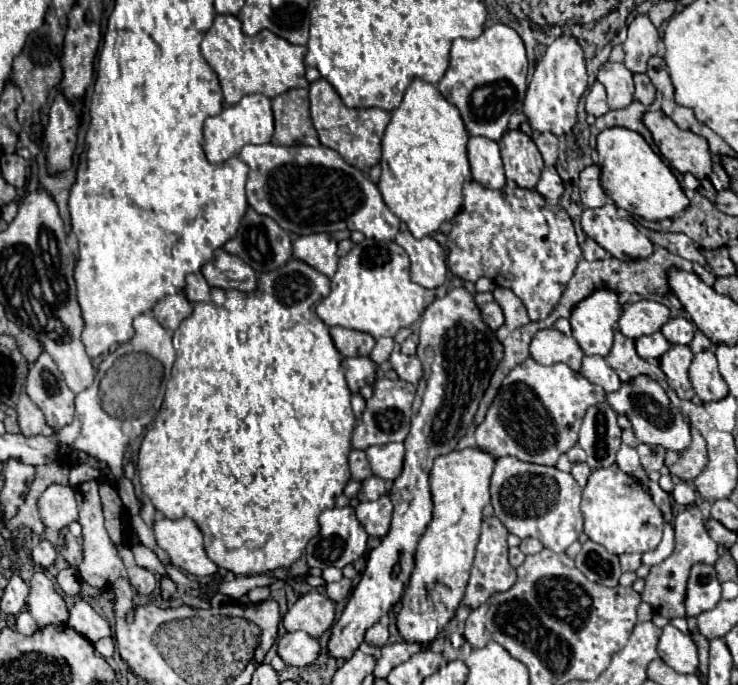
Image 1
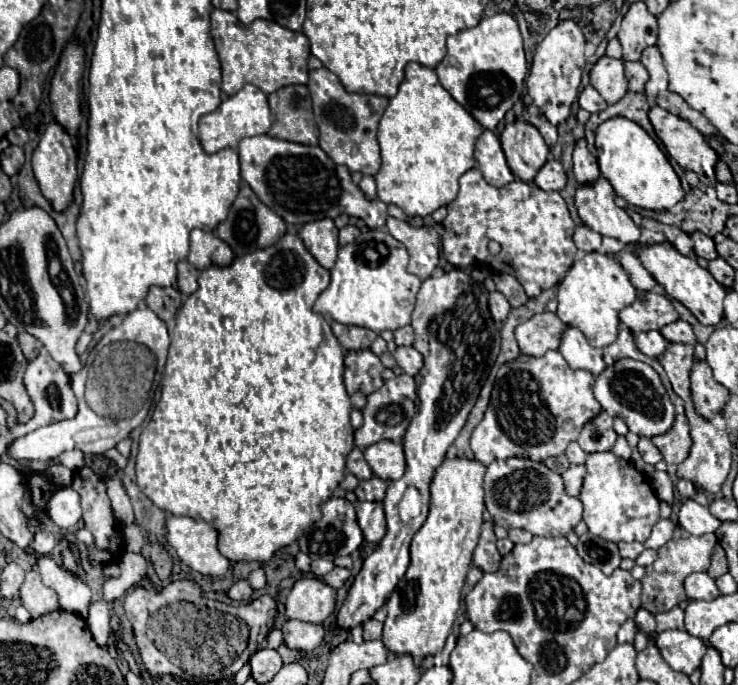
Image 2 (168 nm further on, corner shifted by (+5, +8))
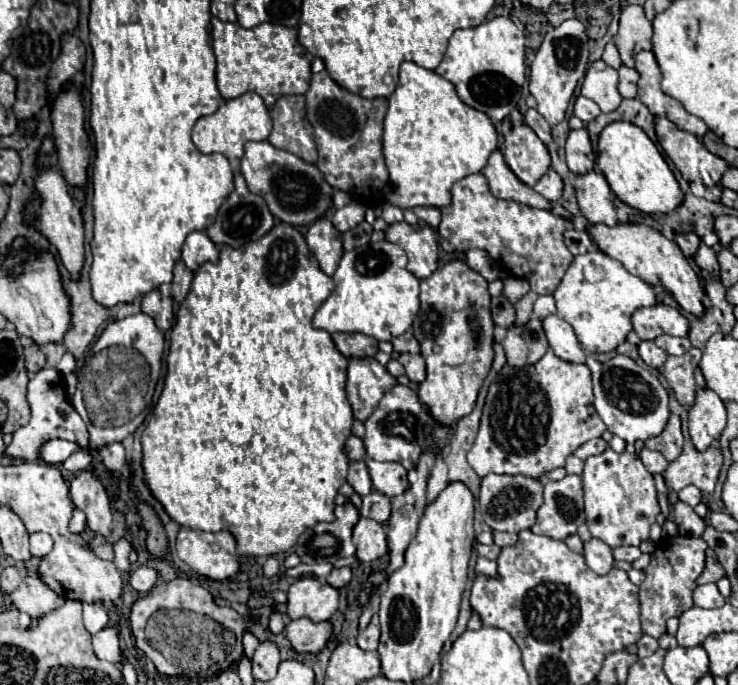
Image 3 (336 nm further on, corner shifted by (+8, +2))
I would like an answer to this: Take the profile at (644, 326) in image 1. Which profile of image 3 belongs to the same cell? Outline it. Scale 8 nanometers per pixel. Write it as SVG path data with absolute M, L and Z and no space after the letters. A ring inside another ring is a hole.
M656 304L652 308L640 308L632 316L634 332L640 340L654 340L660 334L670 336L688 336L690 324L676 308L666 304Z

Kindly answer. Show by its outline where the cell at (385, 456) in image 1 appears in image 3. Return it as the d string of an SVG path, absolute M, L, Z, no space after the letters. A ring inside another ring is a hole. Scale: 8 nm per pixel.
M366 458L372 486L376 492L394 498L408 490L408 478L406 468L400 462L378 462L372 458Z

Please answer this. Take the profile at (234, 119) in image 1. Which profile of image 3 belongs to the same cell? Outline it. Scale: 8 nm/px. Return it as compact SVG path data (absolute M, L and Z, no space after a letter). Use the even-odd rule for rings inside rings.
M248 92L248 94L242 94L238 98L226 100L214 114L202 116L194 124L192 142L204 154L220 152L228 160L234 160L234 158L244 156L244 144L246 142L250 142L250 140L266 140L270 130L272 130L272 118L268 114L268 108L266 108L264 100L256 92Z

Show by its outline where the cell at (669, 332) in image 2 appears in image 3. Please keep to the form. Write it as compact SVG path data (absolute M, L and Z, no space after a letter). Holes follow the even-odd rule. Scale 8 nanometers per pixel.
M658 336L654 340L658 348L662 348L666 354L684 354L690 350L690 340L688 338L674 338L674 336Z

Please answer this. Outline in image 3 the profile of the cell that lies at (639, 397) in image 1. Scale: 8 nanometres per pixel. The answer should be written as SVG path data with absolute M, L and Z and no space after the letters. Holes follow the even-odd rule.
M614 356L612 360L604 362L598 372L592 374L594 386L594 408L606 428L634 444L636 440L648 440L660 434L668 422L668 392L660 384L660 380L646 368L640 368L630 356Z

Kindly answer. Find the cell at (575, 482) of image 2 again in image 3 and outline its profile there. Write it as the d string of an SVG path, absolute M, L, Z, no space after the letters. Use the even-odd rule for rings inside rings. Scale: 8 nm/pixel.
M568 474L558 482L548 480L544 484L544 502L536 512L536 524L530 530L554 540L566 540L576 534L578 526L584 522L582 478Z

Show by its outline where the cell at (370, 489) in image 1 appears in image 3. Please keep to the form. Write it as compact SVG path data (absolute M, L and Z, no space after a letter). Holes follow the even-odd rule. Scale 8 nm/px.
M372 492L372 494L362 497L359 514L361 517L386 524L386 520L390 518L390 498L380 492Z

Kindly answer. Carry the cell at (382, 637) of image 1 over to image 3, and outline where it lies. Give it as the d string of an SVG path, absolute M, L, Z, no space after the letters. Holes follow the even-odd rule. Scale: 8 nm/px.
M368 624L364 630L358 632L358 646L362 650L376 650L380 640L380 628L374 624Z

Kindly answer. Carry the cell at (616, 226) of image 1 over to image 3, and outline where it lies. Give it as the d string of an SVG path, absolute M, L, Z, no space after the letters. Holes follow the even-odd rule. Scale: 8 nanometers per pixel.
M590 170L574 176L574 190L578 206L590 224L618 224L616 208L612 204L612 190L600 172Z

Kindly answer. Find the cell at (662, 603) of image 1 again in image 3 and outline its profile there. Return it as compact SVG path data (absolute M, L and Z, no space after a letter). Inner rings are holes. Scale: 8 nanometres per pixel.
M674 536L662 538L652 552L652 560L644 570L646 580L640 586L640 620L644 634L660 638L666 634L666 620L672 616L680 616L688 608L694 606L692 590L696 588L696 578L704 570L704 552L708 544L702 538Z

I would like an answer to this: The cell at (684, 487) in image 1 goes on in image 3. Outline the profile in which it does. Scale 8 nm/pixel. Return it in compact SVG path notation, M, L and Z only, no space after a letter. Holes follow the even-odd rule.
M686 486L686 488L682 488L682 490L678 492L678 498L680 498L682 502L690 504L690 506L696 506L696 504L702 502L702 494L700 494L700 490L698 490L696 486Z

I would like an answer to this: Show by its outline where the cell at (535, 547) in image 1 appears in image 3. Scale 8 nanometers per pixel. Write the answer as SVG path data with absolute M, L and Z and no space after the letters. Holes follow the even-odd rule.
M494 532L494 544L496 546L512 546L518 542L518 536L516 534L510 534L510 532Z

